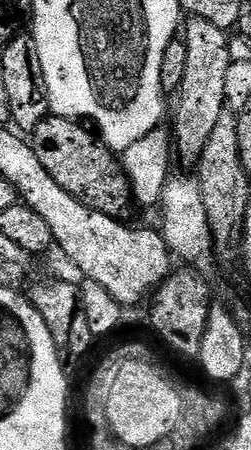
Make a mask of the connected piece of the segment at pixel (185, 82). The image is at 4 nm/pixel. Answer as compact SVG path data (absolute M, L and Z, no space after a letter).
M188 16L182 28L182 39L186 46L186 74L182 74L182 82L174 93L176 113L172 116L172 124L170 123L170 136L179 162L181 160L189 166L199 164L202 150L206 147L206 138L210 138L215 123L226 111L226 73L234 59L228 36L225 29L197 16Z

